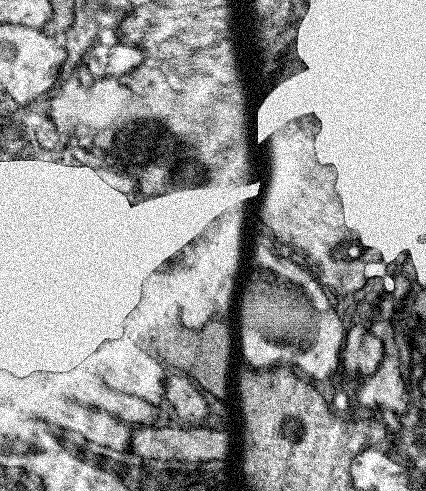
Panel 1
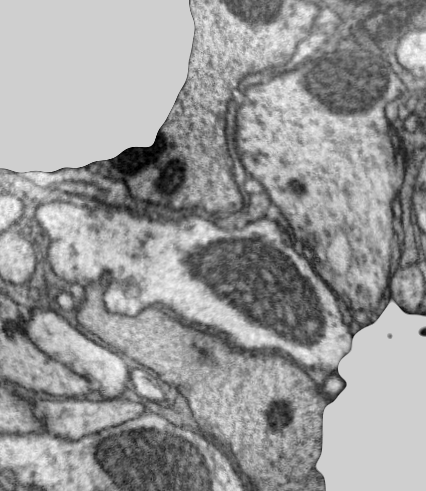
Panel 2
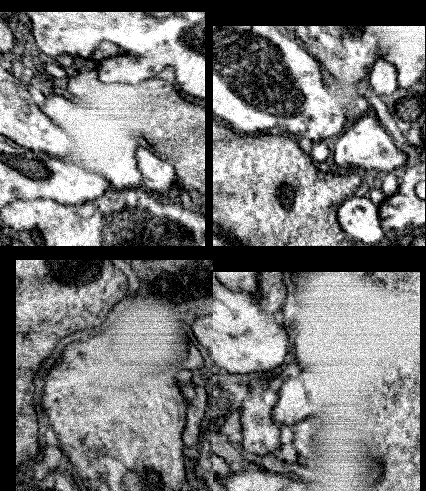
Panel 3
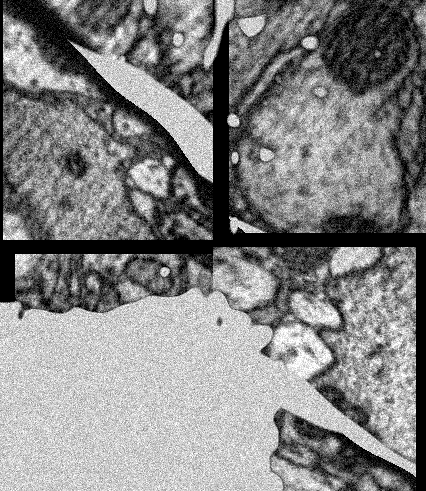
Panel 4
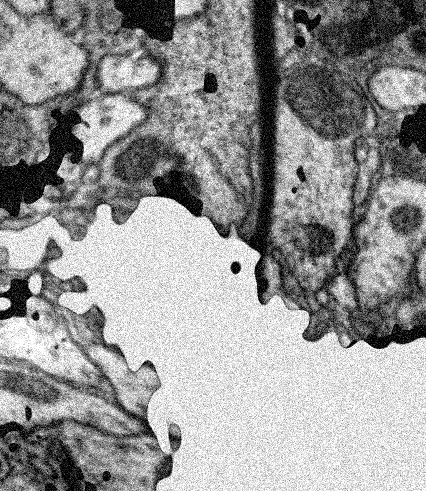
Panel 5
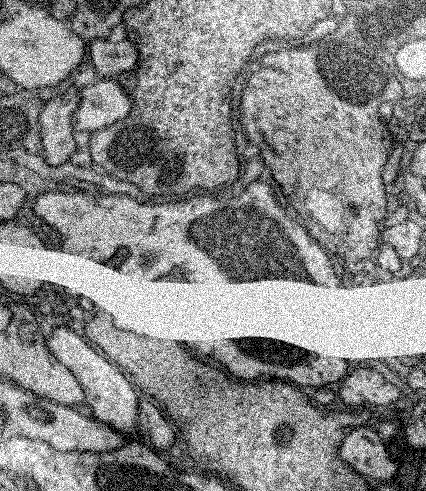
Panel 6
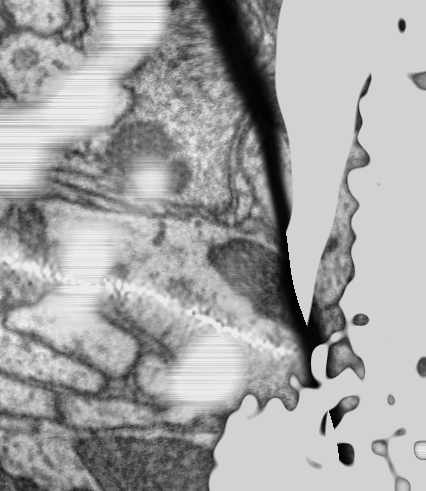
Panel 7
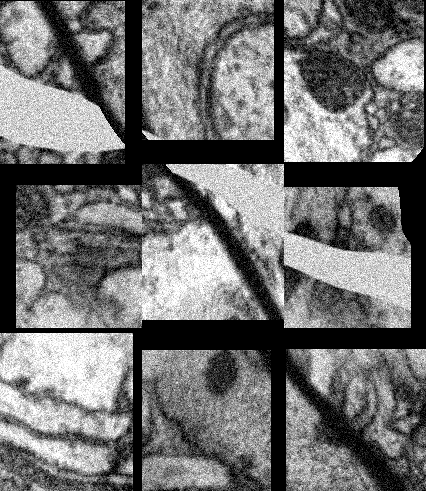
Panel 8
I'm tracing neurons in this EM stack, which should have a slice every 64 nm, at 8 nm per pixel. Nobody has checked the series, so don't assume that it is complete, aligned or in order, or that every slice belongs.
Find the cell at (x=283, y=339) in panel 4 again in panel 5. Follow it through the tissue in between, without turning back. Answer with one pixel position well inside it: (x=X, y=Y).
(x=101, y=123)

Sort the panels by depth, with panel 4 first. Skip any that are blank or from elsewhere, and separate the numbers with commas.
4, 5, 3, 6, 2, 7, 1, 8

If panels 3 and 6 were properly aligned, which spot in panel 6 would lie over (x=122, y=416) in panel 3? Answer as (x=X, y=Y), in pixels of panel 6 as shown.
(x=321, y=142)

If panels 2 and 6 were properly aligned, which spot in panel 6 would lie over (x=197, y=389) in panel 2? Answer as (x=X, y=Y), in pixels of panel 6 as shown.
(x=199, y=422)

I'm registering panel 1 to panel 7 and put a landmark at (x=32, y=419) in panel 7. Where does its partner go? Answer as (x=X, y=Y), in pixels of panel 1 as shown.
(x=77, y=440)

